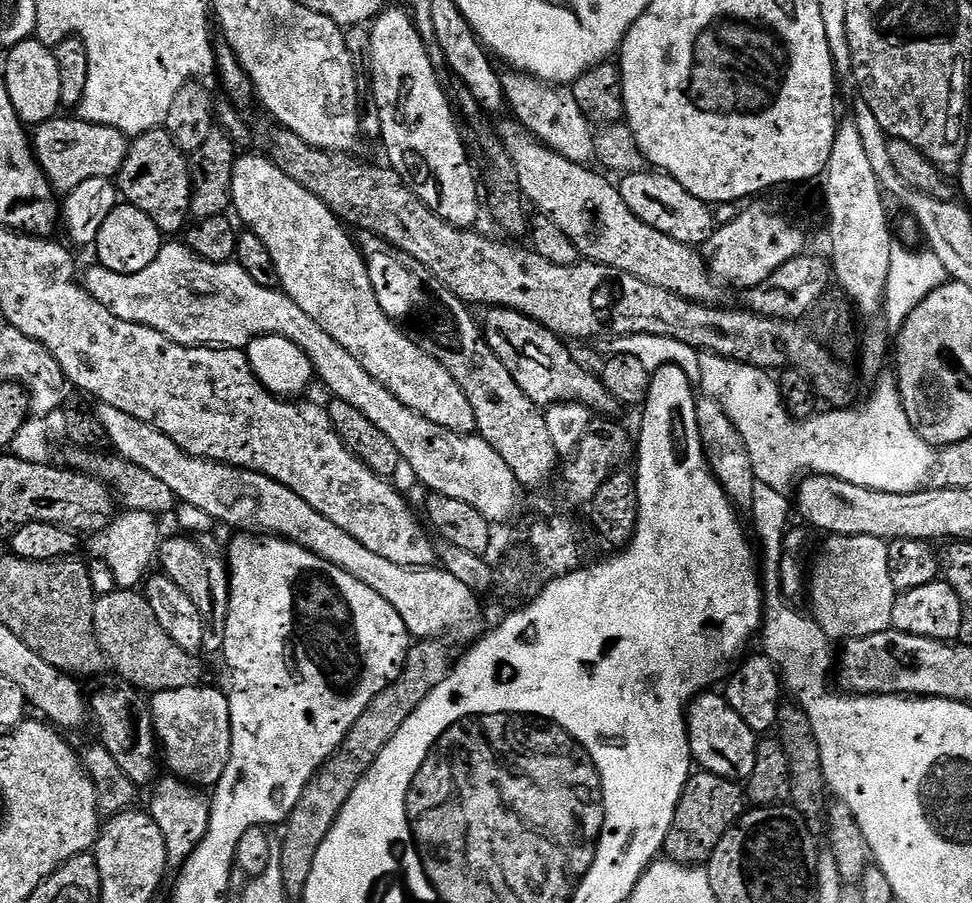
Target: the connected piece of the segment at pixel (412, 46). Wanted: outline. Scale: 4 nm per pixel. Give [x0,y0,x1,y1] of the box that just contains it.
[368,10,482,229]

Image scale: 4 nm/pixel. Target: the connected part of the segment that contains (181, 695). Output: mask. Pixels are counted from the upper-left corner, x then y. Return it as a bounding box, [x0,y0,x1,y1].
[149,684,232,788]

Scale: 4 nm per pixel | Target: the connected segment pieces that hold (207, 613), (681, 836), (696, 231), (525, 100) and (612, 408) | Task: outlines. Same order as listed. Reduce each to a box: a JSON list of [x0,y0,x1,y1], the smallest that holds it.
[[158,536,228,653],[663,770,746,866],[618,170,718,246],[500,70,594,165],[482,306,617,418]]

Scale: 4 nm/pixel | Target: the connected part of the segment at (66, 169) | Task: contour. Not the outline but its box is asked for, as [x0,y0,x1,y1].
[30,118,129,194]

